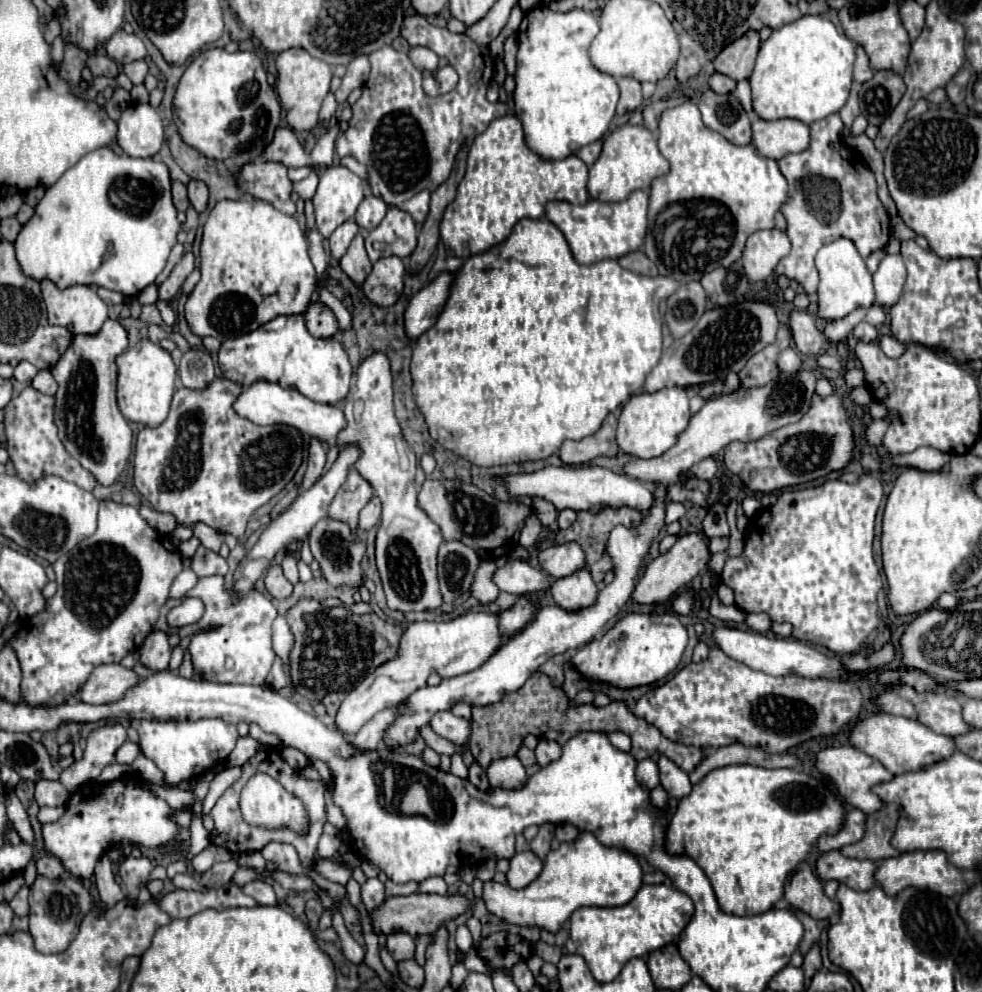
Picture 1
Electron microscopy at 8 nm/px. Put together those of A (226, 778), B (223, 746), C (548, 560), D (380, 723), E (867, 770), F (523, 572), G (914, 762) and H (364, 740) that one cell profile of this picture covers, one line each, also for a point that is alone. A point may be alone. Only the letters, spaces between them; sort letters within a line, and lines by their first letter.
A
B
C
D H
E
F
G

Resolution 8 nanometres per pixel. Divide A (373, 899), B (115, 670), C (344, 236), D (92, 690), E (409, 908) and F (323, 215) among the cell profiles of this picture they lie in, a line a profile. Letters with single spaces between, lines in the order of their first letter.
A
B D
C
E
F

